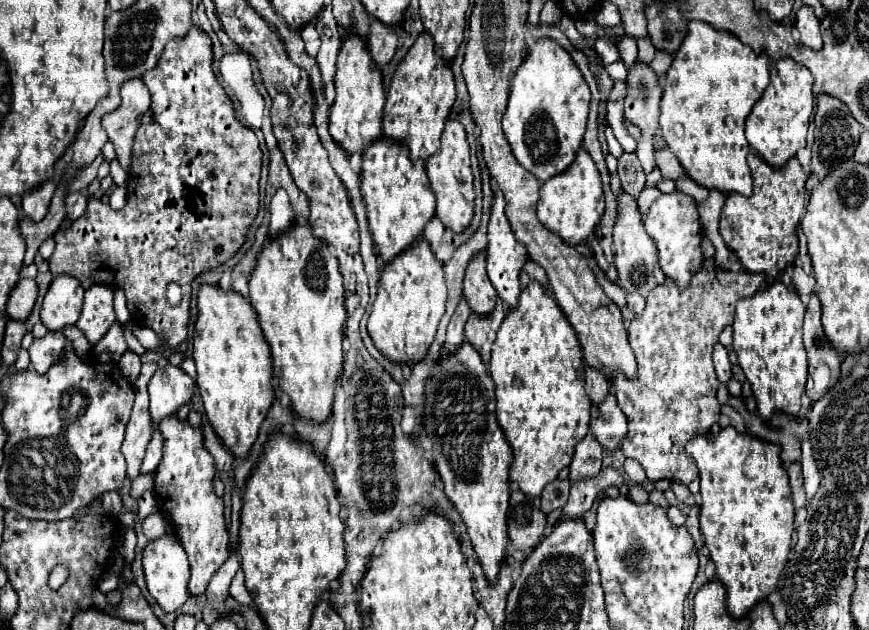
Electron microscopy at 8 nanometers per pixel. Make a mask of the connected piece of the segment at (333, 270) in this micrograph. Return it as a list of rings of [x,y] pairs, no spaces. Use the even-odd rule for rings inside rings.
[[[295,225],[285,235],[277,239],[269,239],[263,247],[257,267],[249,279],[249,303],[257,313],[259,327],[271,347],[273,355],[273,373],[283,393],[289,395],[293,411],[303,421],[311,423],[325,423],[331,415],[333,401],[335,401],[335,387],[337,379],[343,371],[343,327],[347,321],[345,309],[345,289],[343,279],[339,273],[337,257],[329,253],[325,241],[315,239],[311,235],[311,227]]]

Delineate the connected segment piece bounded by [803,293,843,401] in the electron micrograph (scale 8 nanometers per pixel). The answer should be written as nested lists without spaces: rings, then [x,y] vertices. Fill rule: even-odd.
[[[815,293],[811,295],[811,301],[809,301],[807,313],[805,313],[803,345],[805,345],[807,355],[809,355],[809,377],[807,377],[805,393],[815,401],[837,383],[839,367],[843,361],[841,355],[831,347],[831,343],[823,335],[821,303],[819,303],[819,297]],[[821,385],[825,385],[825,389],[821,389]]]

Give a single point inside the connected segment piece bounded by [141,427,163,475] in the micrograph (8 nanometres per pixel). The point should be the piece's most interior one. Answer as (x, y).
(153, 456)

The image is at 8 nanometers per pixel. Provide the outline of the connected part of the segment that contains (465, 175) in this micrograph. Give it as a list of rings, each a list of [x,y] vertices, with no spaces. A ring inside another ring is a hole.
[[[449,119],[445,123],[443,135],[441,135],[441,149],[437,155],[425,161],[425,169],[427,169],[431,189],[437,197],[437,219],[453,233],[463,233],[473,219],[475,191],[473,191],[473,175],[469,165],[469,143],[467,143],[465,129],[459,121]]]

